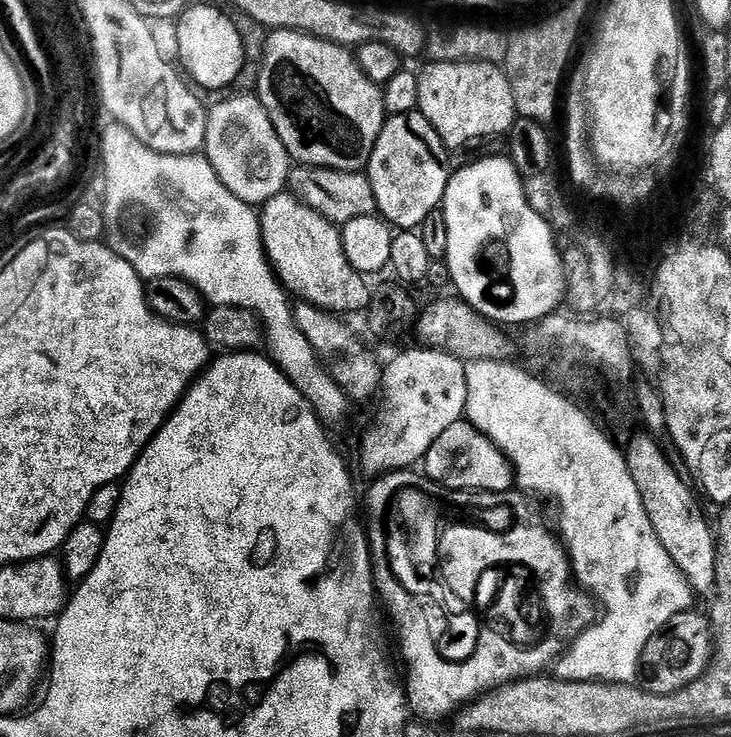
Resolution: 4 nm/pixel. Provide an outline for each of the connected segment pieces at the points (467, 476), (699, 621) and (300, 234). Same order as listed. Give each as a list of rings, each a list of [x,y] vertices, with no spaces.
[[[461,418],[454,426],[450,426],[450,430],[445,430],[442,438],[438,438],[434,442],[434,446],[430,446],[430,450],[422,461],[422,472],[436,484],[440,484],[441,487],[452,492],[453,490],[461,492],[461,494],[470,492],[503,492],[508,494],[511,493],[511,488],[517,487],[518,484],[516,470],[508,455],[488,437],[487,432],[479,432],[474,425],[464,418]]]
[[[696,611],[679,612],[646,646],[642,663],[642,687],[646,691],[666,695],[682,690],[693,684],[712,663],[714,629],[709,617]]]
[[[281,194],[270,198],[259,213],[264,252],[276,277],[293,297],[300,296],[296,298],[305,304],[313,304],[315,308],[323,308],[324,311],[333,314],[360,311],[363,313],[372,300],[373,289],[368,288],[367,282],[364,281],[367,280],[365,273],[359,272],[350,264],[350,258],[347,257],[344,249],[343,231],[323,214],[306,204],[299,195],[288,195]]]

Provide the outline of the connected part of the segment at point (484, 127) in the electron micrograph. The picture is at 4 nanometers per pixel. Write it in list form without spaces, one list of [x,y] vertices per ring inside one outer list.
[[[434,61],[421,73],[419,111],[438,130],[450,150],[462,148],[484,136],[496,136],[515,127],[519,119],[512,80],[499,64]]]

